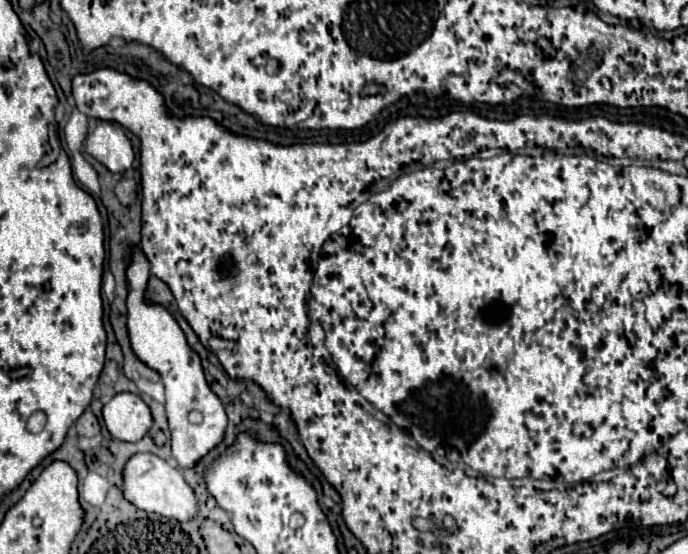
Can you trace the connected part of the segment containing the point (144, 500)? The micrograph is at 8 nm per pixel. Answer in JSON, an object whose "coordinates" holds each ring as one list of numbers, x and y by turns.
{"coordinates":[[137,453,127,461,123,471,123,491,133,505,149,513,177,521,191,521,197,515,197,497,183,479,183,473,175,465,151,453]]}

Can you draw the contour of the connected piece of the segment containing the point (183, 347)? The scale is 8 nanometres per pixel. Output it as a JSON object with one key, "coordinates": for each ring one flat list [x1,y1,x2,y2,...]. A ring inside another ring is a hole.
{"coordinates":[[137,249,133,251,131,265,127,269,129,279,129,297,127,297,127,309,129,309,129,339,135,355,147,363,151,369,159,371,163,383,165,383,165,395,167,395,167,419,171,429,171,447,173,457,179,465,179,469,193,469,199,459,203,459,211,449,215,449,227,429,227,415,221,399,211,391,211,387,205,381,203,367,199,355,187,345,185,335,177,321,171,317,167,309,161,305,149,305,145,301,145,289,149,279,149,261,145,255],[199,411,203,415,201,423,191,423,189,413]]}

